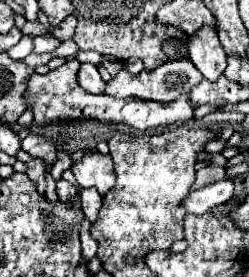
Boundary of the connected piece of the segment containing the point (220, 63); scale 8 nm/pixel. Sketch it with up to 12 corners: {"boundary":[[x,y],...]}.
{"boundary":[[216,29],[192,35],[190,59],[208,81],[224,73]]}

